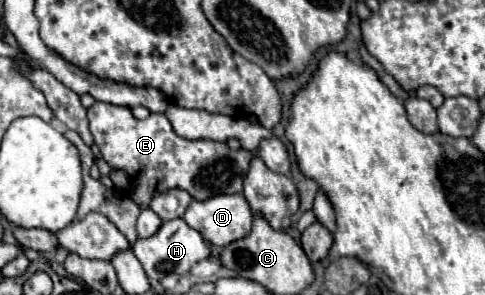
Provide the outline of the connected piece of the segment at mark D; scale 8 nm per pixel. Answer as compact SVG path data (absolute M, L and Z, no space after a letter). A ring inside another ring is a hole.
M218 194L208 200L192 200L182 218L186 220L186 224L190 228L198 230L206 242L210 242L214 246L226 246L226 244L250 234L254 214L252 214L248 202L242 198L242 194Z

